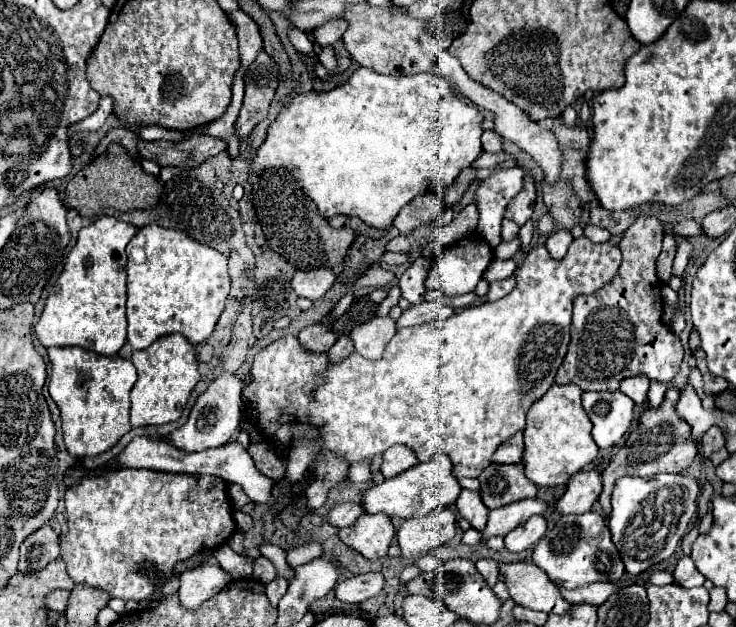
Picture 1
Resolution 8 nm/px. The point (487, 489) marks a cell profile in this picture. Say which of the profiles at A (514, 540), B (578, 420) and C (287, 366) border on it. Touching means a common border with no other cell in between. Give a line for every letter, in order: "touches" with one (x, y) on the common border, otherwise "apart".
A: apart
B: touches (527, 476)
C: touches (483, 470)

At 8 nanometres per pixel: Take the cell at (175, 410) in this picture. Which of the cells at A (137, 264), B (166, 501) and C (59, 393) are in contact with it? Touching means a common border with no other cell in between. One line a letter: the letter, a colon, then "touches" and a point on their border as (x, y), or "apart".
A: touches (167, 335)
B: apart
C: touches (131, 391)

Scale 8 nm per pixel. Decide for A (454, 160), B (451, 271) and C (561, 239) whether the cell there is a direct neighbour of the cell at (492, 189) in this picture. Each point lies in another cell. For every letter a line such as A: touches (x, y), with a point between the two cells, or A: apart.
A: apart
B: touches (485, 239)
C: apart

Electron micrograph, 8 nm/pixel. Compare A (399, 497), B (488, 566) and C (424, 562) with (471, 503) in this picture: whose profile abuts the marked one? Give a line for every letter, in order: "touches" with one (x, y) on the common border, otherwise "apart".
A: touches (457, 497)
B: apart
C: apart

